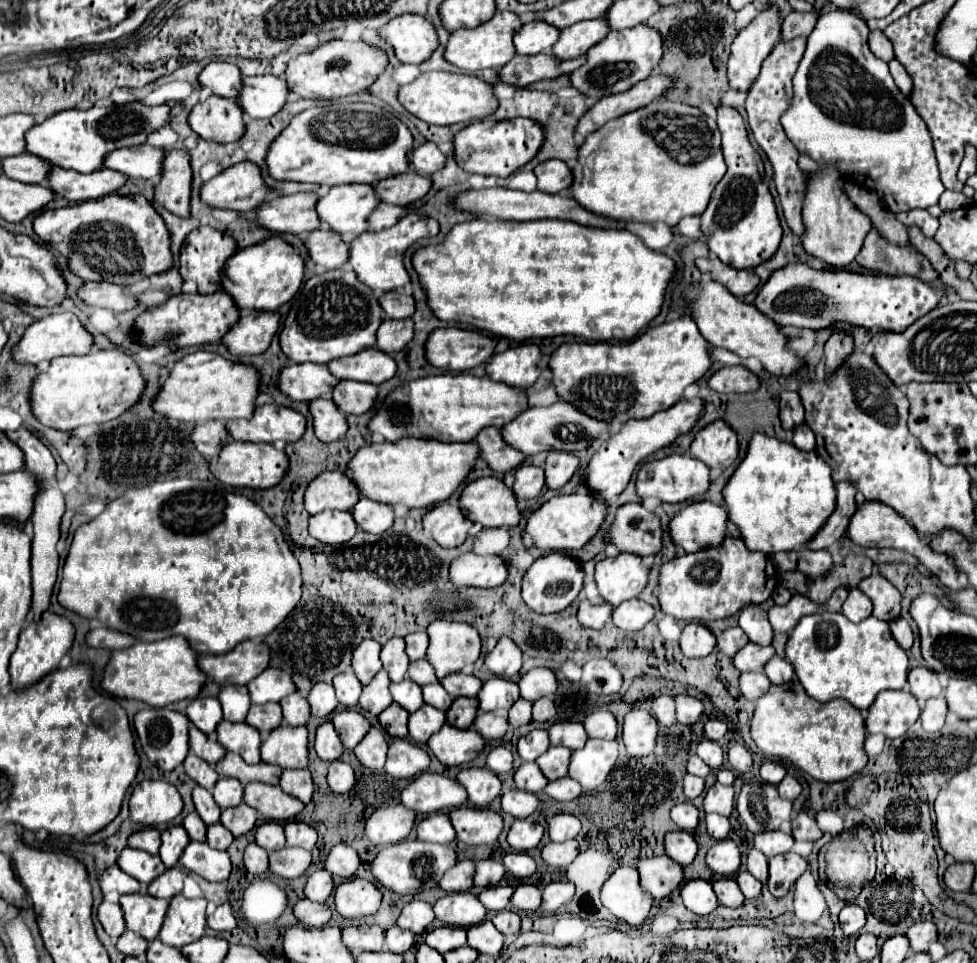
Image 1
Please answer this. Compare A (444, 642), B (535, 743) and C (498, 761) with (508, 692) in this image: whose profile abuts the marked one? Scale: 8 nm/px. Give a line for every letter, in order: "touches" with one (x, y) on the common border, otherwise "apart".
A: apart
B: apart
C: apart

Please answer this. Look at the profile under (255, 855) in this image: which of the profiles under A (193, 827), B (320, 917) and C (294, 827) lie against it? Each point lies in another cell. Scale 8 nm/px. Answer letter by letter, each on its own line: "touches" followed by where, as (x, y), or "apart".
A: apart
B: apart
C: apart

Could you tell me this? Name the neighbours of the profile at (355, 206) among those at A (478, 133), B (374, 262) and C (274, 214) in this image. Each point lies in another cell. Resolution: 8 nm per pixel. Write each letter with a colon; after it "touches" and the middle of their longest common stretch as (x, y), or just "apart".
A: apart
B: touches (357, 236)
C: touches (317, 213)

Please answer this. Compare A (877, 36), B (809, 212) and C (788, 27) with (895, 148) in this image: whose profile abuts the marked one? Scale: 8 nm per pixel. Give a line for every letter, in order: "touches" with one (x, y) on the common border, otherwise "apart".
A: touches (873, 52)
B: touches (835, 167)
C: touches (813, 27)

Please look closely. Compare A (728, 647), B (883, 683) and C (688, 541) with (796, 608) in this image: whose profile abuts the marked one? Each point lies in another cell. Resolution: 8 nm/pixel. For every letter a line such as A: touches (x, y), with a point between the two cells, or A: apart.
A: apart
B: touches (804, 616)
C: apart

